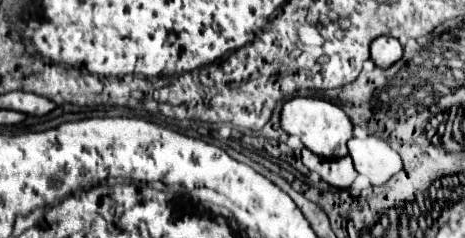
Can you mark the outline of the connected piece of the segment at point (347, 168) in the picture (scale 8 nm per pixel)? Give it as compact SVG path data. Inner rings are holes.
M303 149L303 165L309 171L315 171L321 175L323 181L327 181L331 187L351 187L351 183L357 177L357 171L353 167L351 157L341 157L341 159L323 159L319 155L309 153L309 149Z

